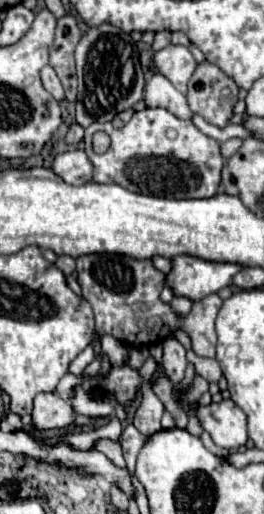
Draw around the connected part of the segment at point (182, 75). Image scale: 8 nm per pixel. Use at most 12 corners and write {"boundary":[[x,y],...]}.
{"boundary":[[186,46],[156,52],[158,70],[184,94],[196,70]]}

